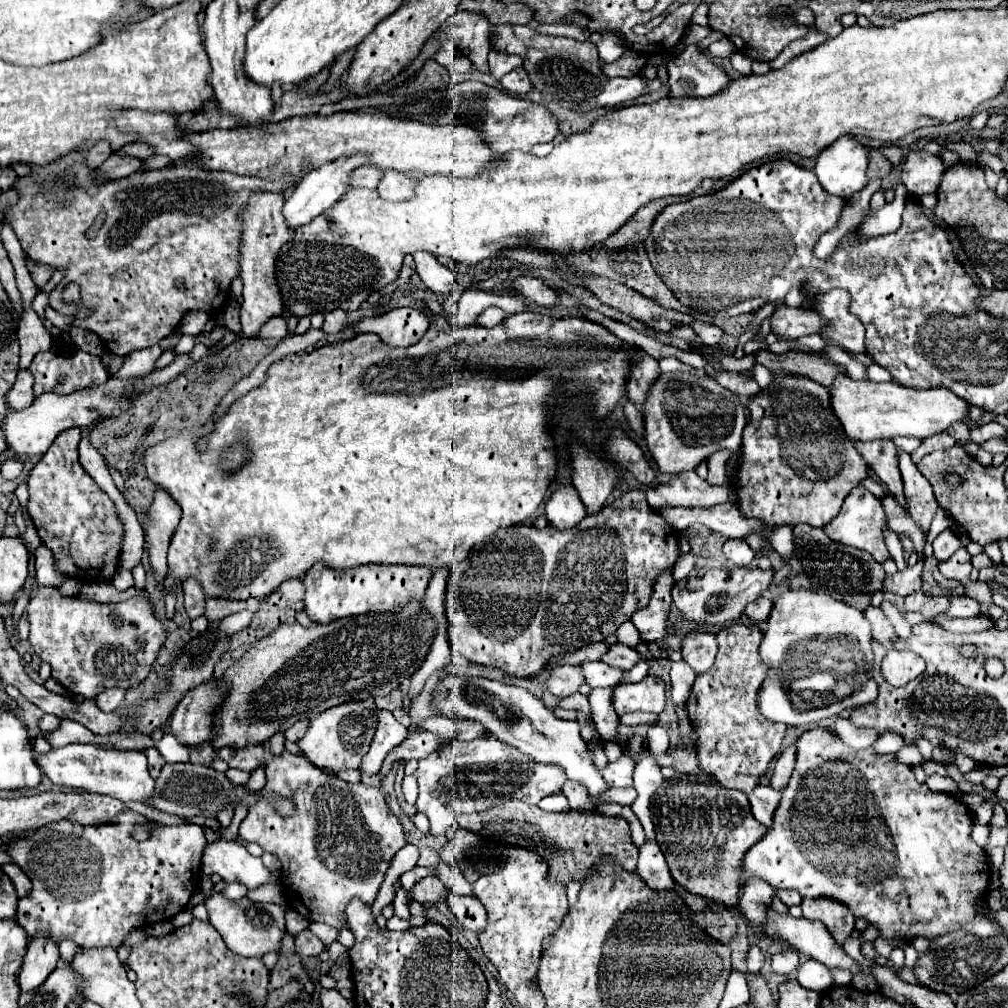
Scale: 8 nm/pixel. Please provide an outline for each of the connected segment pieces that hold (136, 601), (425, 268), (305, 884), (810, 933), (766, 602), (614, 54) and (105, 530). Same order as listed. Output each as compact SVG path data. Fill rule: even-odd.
M40 585L26 607L30 623L30 645L34 653L50 663L52 677L72 695L94 699L108 687L134 687L146 679L166 633L152 615L146 597L132 597L122 603L98 603L80 597L66 597L58 587Z
M414 253L414 261L416 261L416 271L422 279L422 283L434 291L434 293L440 293L440 295L448 295L454 287L454 273L450 269L446 269L444 265L440 265L436 261L434 255L430 253Z
M246 747L246 751L230 751L222 749L216 751L230 767L242 769L242 771L252 771L260 763L266 765L266 787L264 787L264 797L250 809L250 813L244 817L240 823L240 837L252 843L258 843L264 851L270 851L278 855L282 861L282 883L288 887L290 893L290 903L292 907L306 917L308 921L320 921L330 927L336 927L338 931L348 927L346 921L346 905L352 899L360 899L364 905L372 905L376 899L376 893L386 877L386 871L398 853L402 845L406 845L404 831L400 821L390 813L390 807L384 799L384 795L368 785L362 783L346 783L338 779L336 775L318 771L306 757L292 755L284 751L280 757L272 757L266 747ZM278 791L280 795L292 797L296 801L296 813L292 817L280 817L270 803L270 793Z
M770 909L766 935L770 939L780 935L792 947L796 947L804 955L824 963L828 969L850 969L852 973L858 973L856 961L844 953L844 949L832 939L832 935L824 927L824 923L820 923L820 921L808 921L804 917L794 919L788 913L778 915L776 911Z
M758 597L758 599L754 599L754 601L746 607L744 613L746 613L746 617L748 617L752 623L762 625L762 623L766 623L770 611L772 611L772 601L770 601L768 597Z
M594 33L590 41L598 47L602 61L616 61L622 55L622 41L614 33Z
M78 427L62 431L30 471L28 513L42 543L52 549L58 569L64 575L82 577L86 581L108 581L118 569L122 525L118 523L118 517L114 517L114 503L110 503L94 479L82 471L78 461L78 441Z

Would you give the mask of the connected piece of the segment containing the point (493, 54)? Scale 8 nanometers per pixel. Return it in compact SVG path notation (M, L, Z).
M490 49L490 53L488 53L488 65L490 65L492 77L500 79L508 71L520 67L522 65L522 59L518 55L506 55L506 53L500 53L496 49Z

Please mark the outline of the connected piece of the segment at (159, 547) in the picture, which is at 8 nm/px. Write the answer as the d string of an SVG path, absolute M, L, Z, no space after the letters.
M158 489L154 493L154 501L144 515L142 527L148 541L148 561L152 565L152 573L156 581L166 579L166 551L170 539L180 523L180 507L166 495L166 491Z

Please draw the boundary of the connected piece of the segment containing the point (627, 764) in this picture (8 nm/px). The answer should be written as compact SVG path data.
M622 755L620 759L610 762L601 774L610 787L632 787L634 765L636 763L628 755Z

